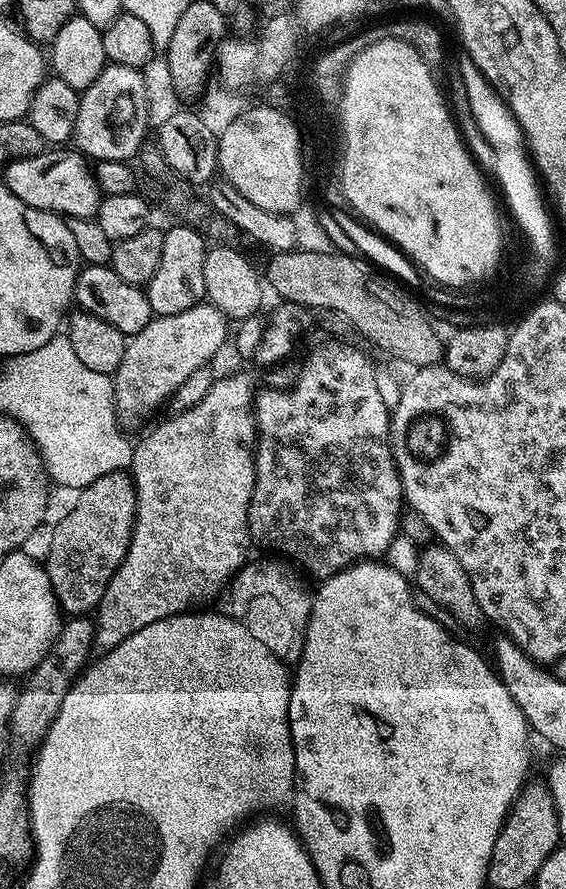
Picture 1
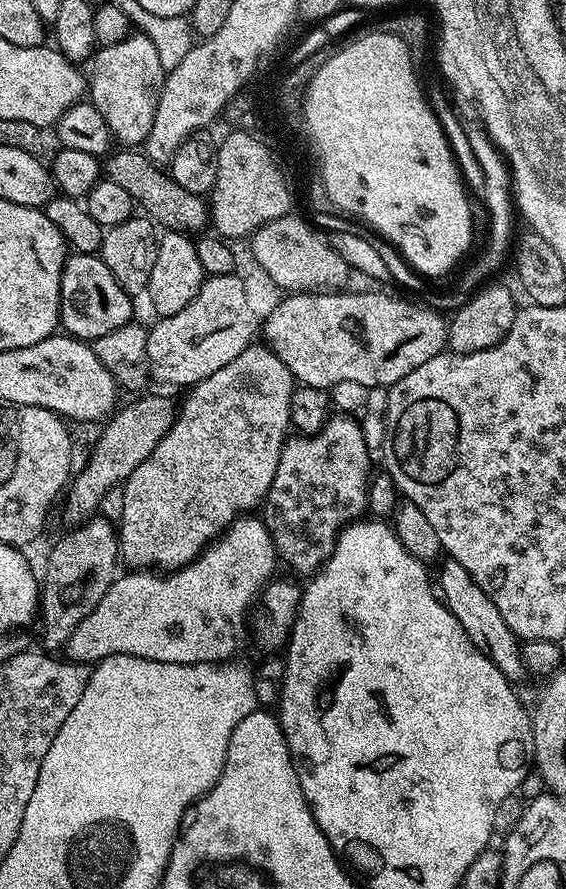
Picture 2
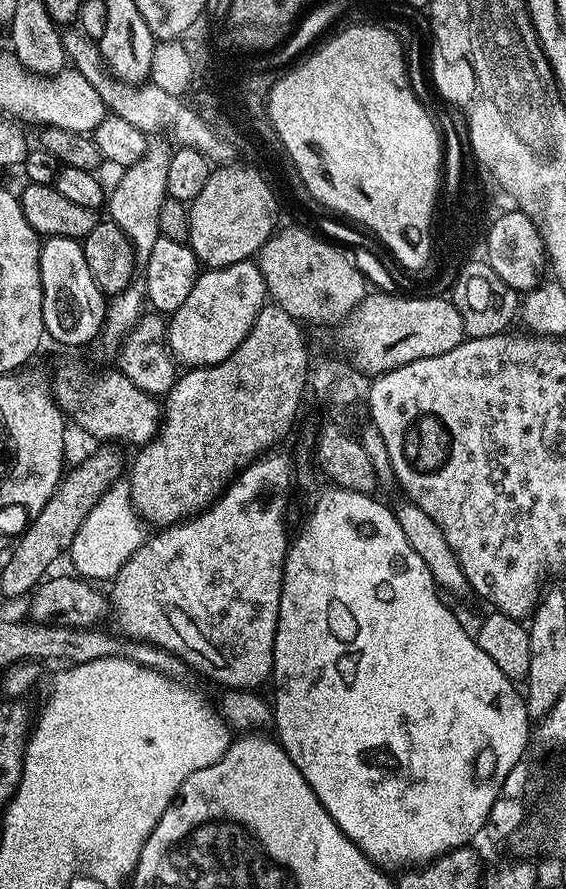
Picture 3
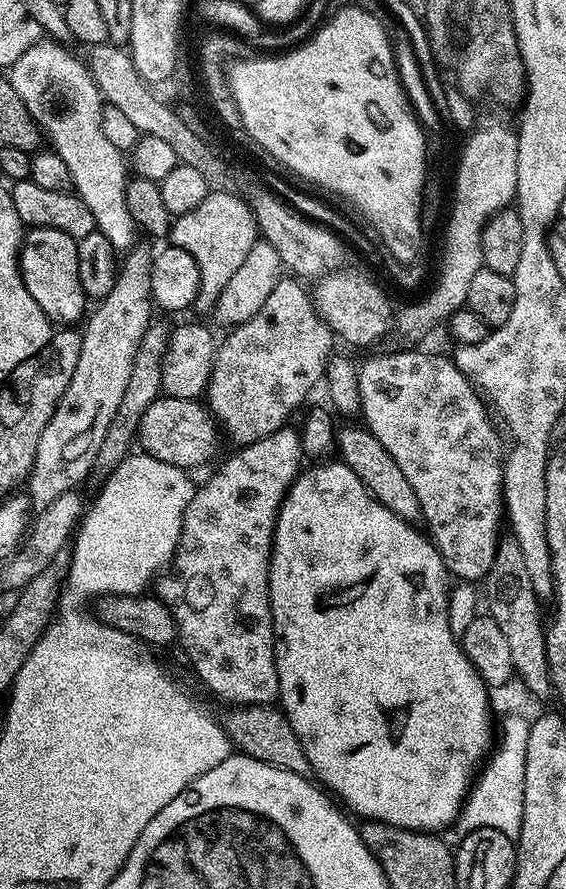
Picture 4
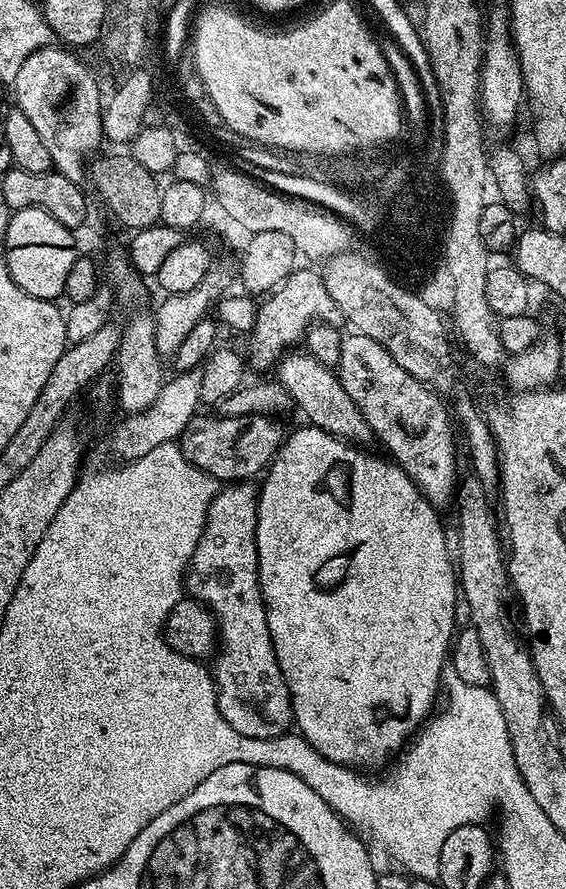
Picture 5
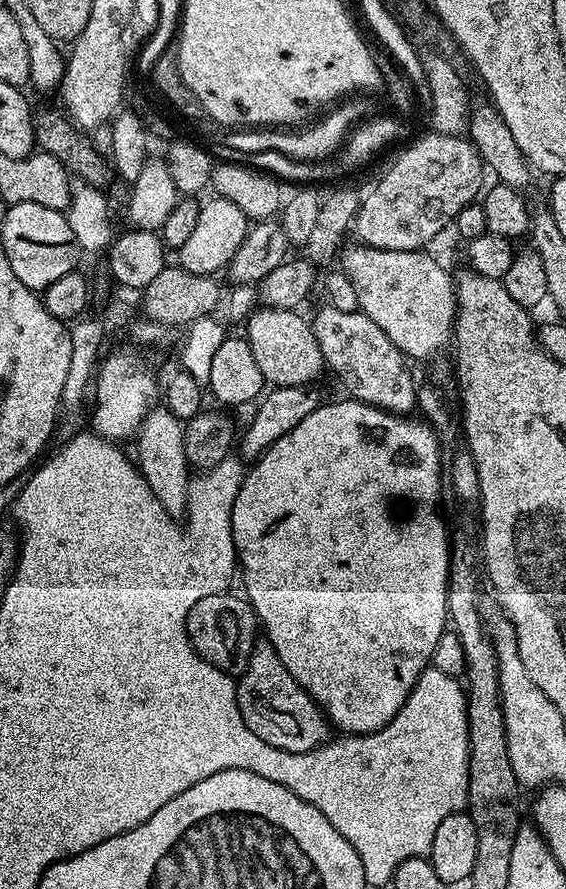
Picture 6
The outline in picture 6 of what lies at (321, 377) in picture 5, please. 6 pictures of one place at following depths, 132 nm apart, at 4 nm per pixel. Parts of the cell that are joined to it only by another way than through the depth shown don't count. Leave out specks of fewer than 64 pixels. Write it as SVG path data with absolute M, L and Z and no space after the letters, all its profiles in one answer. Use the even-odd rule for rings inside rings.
M260 306L248 316L246 321L246 339L250 346L250 354L254 354L254 362L258 362L258 370L262 370L265 381L272 388L282 386L311 385L312 380L325 371L326 365L322 358L322 350L318 340L312 333L312 325L307 319L299 316L300 312L293 309L278 309Z

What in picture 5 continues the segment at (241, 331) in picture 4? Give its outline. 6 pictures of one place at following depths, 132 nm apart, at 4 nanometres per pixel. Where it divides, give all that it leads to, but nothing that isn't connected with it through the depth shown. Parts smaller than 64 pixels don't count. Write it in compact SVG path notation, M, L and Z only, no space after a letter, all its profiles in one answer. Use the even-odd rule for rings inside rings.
M297 267L296 271L291 272L277 288L273 288L271 292L267 293L265 300L268 301L264 305L261 303L256 309L256 321L253 323L250 335L247 337L249 340L246 356L251 367L253 364L256 368L268 368L272 363L273 367L285 353L295 349L305 339L305 333L317 322L337 326L345 323L342 310L338 310L338 302L334 302L334 298L330 296L330 290L326 290L323 275L317 269L315 272L312 268Z

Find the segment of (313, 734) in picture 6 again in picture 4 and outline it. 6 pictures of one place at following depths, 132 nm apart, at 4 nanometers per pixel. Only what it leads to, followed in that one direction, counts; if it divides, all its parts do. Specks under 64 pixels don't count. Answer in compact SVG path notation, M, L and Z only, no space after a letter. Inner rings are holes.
M285 426L258 442L237 447L235 451L236 453L201 488L199 485L193 491L190 502L186 506L186 514L182 522L180 545L176 547L174 563L171 565L170 570L165 571L158 580L158 585L160 584L158 599L167 606L174 618L179 647L184 647L184 652L192 659L192 664L196 667L196 672L200 675L201 682L210 691L216 692L220 699L228 703L228 706L247 706L250 704L271 705L280 694L280 679L278 678L278 670L276 669L276 649L274 647L274 629L272 627L272 607L270 606L272 535L276 529L276 516L280 513L280 504L284 501L284 496L288 493L289 486L296 481L296 477L302 471L300 460L303 461L305 459L304 447L300 441L299 431L295 427Z

